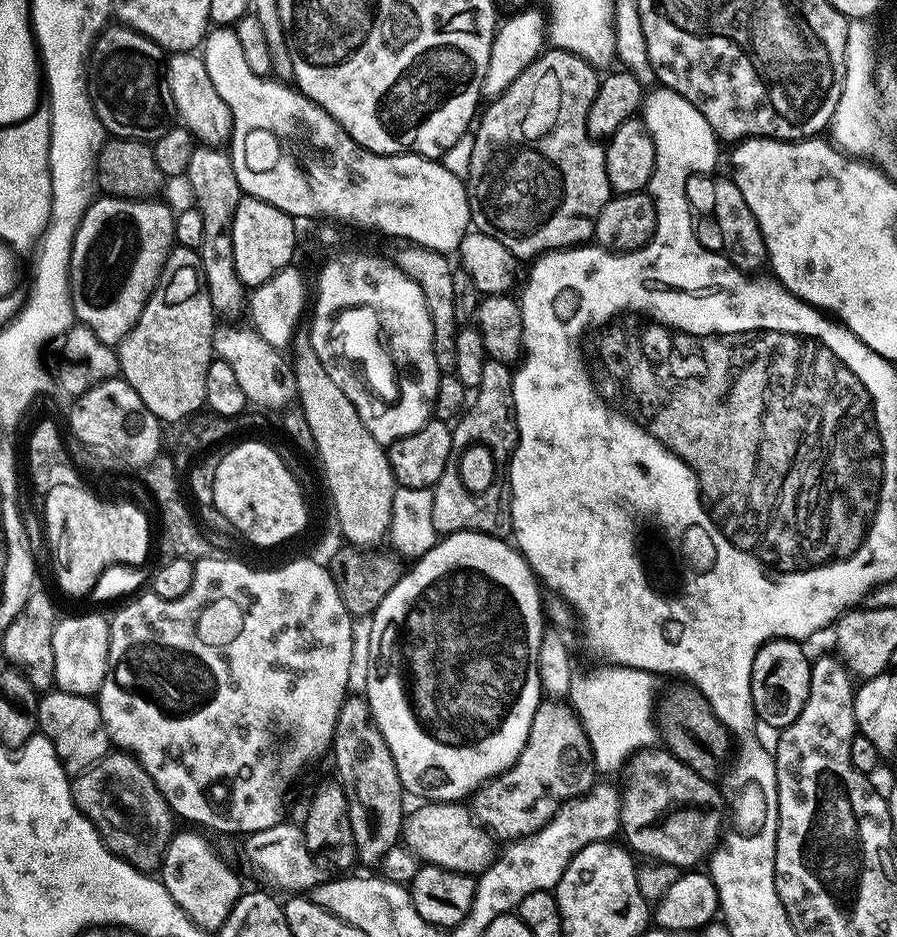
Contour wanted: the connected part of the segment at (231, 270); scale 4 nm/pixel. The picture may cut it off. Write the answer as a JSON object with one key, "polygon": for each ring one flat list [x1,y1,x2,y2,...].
{"polygon":[[197,146,190,158,186,181,192,187,194,207,201,212,203,223,202,244,198,249,200,265,210,290,210,302,217,317,236,316,246,308,246,286,238,278,234,266,234,214,242,198,238,174,234,174,232,157,219,147]]}

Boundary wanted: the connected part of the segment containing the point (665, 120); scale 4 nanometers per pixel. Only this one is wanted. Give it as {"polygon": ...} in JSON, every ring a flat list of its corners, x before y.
{"polygon":[[663,86,653,87,645,95,642,119,654,142,654,164,672,164,672,168,680,168,680,172,688,176,715,173,716,155,721,147,716,131,694,105,682,98,682,94]]}

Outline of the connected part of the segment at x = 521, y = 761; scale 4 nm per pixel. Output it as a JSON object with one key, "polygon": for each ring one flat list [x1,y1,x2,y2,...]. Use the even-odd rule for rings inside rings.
{"polygon":[[544,698,534,714,522,754,505,772,476,789,470,809,493,837,511,842,534,835,568,800,591,791,597,780,588,735,571,703,560,698]]}

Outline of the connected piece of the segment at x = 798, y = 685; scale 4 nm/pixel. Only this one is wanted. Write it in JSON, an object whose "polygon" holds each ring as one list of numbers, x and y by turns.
{"polygon":[[795,639,771,640,758,650,752,667,750,690,752,705,756,711,756,719,761,725,769,724,773,730,790,726,798,714,802,714,802,706,806,706,806,698,810,694,810,656,794,642]]}

